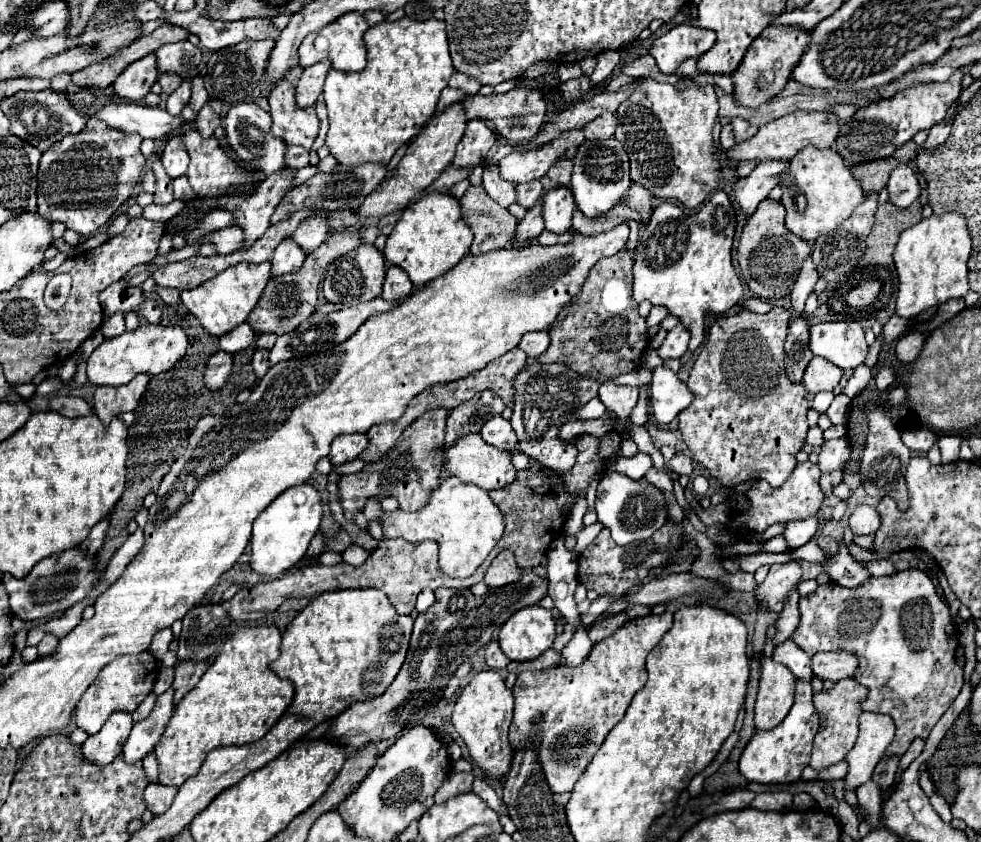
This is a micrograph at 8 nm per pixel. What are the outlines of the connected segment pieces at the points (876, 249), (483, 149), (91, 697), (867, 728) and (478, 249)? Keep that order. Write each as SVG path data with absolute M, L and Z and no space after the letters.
M891 202L877 208L873 230L867 238L867 250L858 267L882 266L895 268L893 254L899 234L921 222L921 204L913 202L909 208L897 208Z
M469 120L465 134L457 144L453 166L467 168L481 164L493 142L495 142L495 132L483 120Z
M141 652L141 654L131 654L129 658L117 658L117 662L111 662L105 670L101 670L101 678L97 678L89 690L83 694L81 702L77 704L77 710L73 712L77 728L81 728L87 734L97 734L105 720L113 712L135 712L137 706L151 694L151 688L157 680L159 664L153 658L151 652Z
M863 712L859 722L859 738L853 750L845 756L849 770L845 776L845 802L859 812L857 788L871 780L873 770L883 756L885 748L895 736L895 724L887 714Z
M469 186L459 204L463 222L469 224L475 234L475 240L469 248L471 254L485 254L497 248L505 248L509 242L513 242L513 232L517 232L517 218L491 200L483 186Z

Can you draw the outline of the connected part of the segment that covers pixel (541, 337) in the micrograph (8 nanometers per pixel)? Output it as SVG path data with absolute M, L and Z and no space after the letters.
M529 332L521 338L519 348L531 358L539 358L549 348L549 342L551 342L551 338L547 332Z

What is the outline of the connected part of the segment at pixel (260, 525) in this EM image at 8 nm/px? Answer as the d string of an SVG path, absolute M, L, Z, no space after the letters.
M293 486L285 490L265 512L259 514L259 518L253 524L253 538L251 538L251 560L249 566L255 574L267 574L267 576L281 576L283 572L297 566L311 542L311 538L319 530L319 522L323 518L323 506L319 492L309 486Z

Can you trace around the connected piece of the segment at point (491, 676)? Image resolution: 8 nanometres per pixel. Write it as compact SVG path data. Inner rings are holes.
M491 670L477 672L471 678L471 682L461 690L451 722L457 734L463 738L473 762L493 780L501 780L511 766L513 748L507 740L511 720L513 720L513 694L505 686L503 676Z

